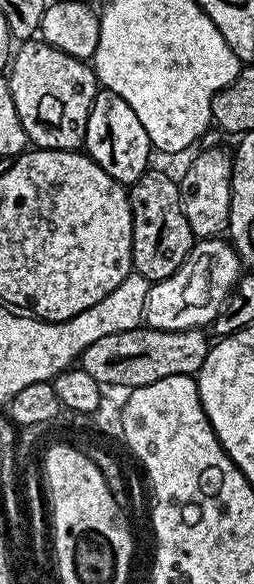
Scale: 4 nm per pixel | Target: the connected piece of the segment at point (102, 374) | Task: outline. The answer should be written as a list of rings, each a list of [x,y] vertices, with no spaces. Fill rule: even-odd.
[[[144,325],[127,329],[123,333],[111,333],[83,349],[79,367],[91,373],[91,377],[95,377],[95,381],[106,388],[132,389],[151,385],[163,377],[196,376],[211,346],[210,340],[205,340],[205,333],[201,329],[160,331]]]

